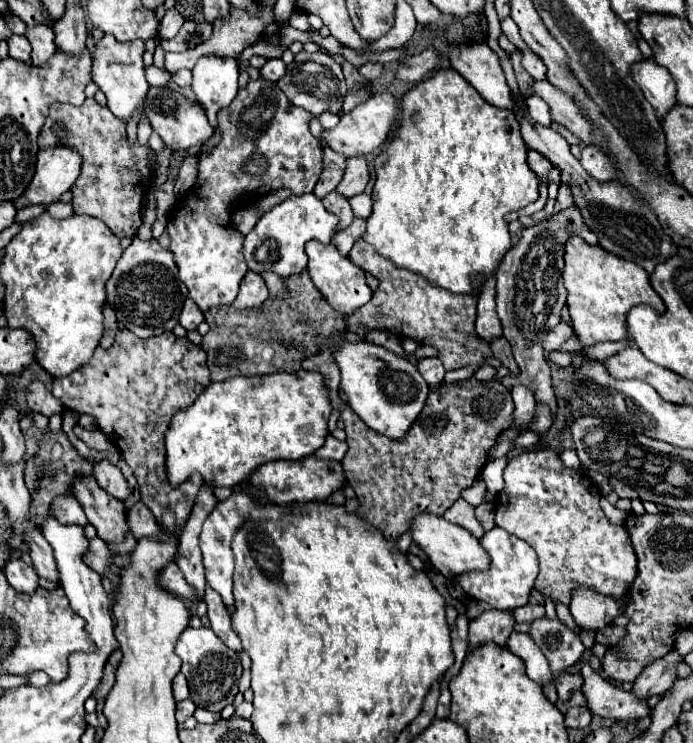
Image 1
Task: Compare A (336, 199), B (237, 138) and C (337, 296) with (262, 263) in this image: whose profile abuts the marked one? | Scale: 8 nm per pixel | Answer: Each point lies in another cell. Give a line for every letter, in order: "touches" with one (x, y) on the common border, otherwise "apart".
A: touches (330, 213)
B: touches (243, 255)
C: touches (305, 245)

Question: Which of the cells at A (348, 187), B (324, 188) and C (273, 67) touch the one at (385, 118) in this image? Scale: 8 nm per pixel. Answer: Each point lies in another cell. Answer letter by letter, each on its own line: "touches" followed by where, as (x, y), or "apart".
A: touches (355, 156)
B: touches (336, 152)
C: apart

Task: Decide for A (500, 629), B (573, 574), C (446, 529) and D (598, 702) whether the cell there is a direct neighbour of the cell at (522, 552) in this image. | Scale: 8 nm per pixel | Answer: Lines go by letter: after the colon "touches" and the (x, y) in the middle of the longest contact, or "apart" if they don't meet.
A: touches (498, 609)
B: touches (530, 547)
C: touches (479, 570)
D: apart

